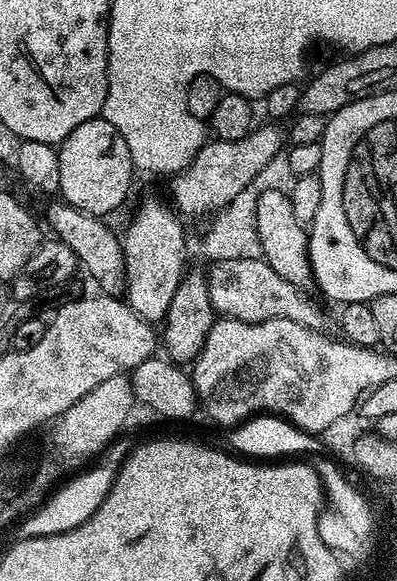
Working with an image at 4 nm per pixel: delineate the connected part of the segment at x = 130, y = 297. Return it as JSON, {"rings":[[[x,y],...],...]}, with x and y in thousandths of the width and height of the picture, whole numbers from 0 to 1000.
{"rings":[[[398,348],[363,349],[307,410],[307,432],[317,449],[312,518],[348,539],[348,546],[380,558],[406,556],[416,549],[463,473],[458,449],[469,444],[469,410],[448,384],[451,370],[426,353],[418,355],[406,355]]]}

